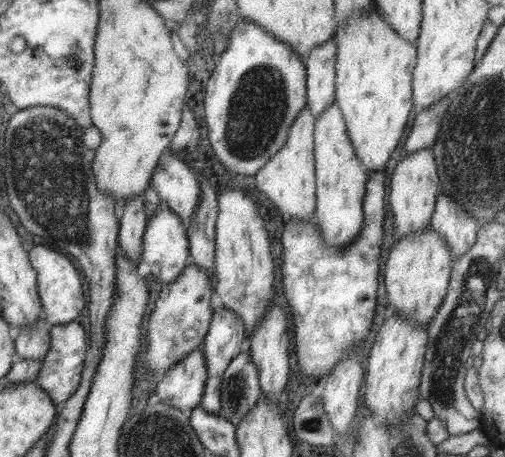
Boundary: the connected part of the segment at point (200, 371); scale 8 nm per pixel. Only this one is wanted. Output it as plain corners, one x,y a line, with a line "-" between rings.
202,348
193,349
178,360
156,383
154,399
173,408
191,410
201,405
208,379
208,368

